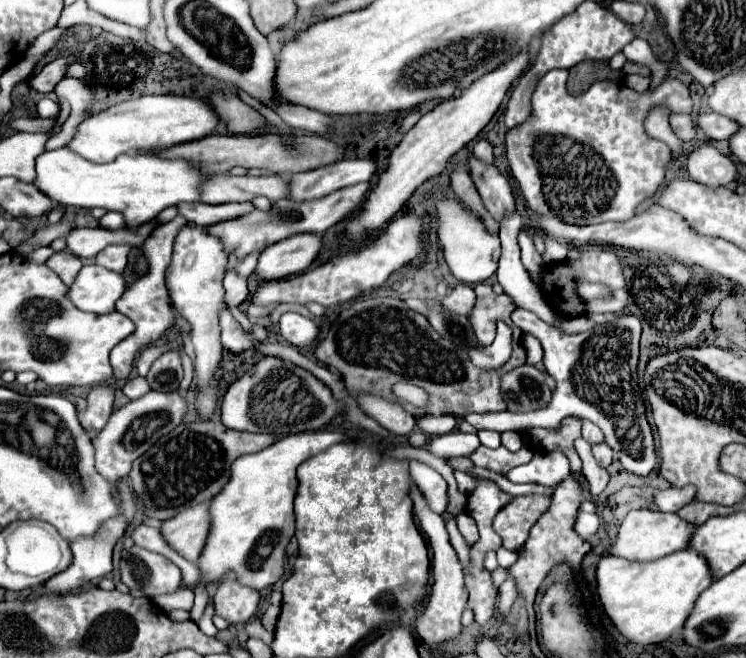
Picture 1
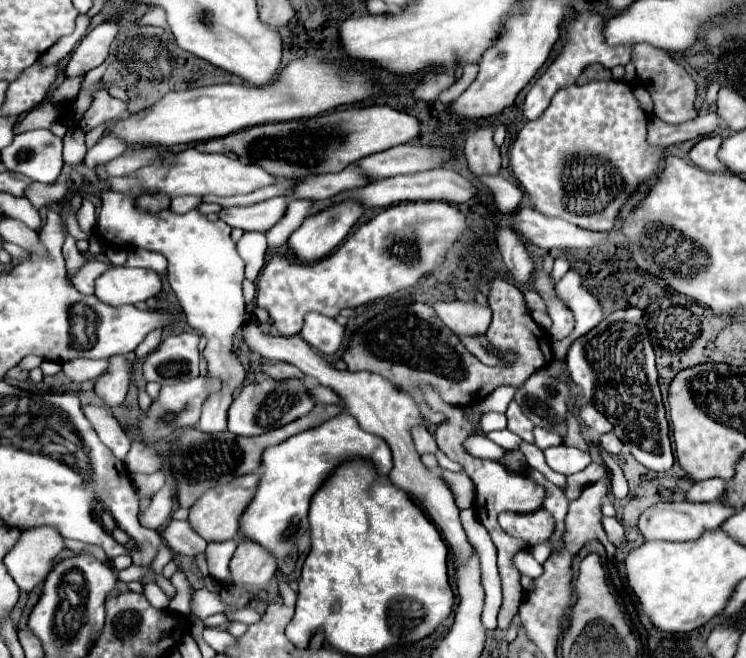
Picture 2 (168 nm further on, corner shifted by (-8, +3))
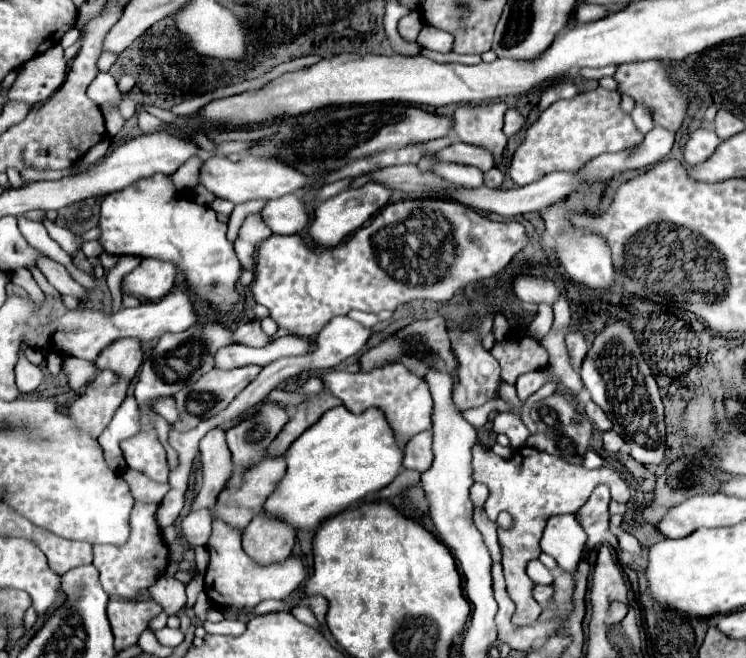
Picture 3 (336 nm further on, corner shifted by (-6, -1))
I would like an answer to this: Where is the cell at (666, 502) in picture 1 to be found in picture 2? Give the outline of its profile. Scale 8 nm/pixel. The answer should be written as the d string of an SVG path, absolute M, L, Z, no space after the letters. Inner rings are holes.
M710 478L710 480L702 480L702 482L696 482L688 492L686 492L686 498L692 500L692 502L714 502L714 500L720 500L726 490L728 490L728 482L720 480L720 478Z

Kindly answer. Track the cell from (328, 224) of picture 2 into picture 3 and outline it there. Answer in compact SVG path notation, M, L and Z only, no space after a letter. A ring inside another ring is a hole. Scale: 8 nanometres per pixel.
M370 182L370 186L362 186L362 190L344 190L338 196L314 208L314 216L308 224L308 236L318 246L324 246L324 248L338 246L348 234L358 230L374 212L386 206L388 200L390 200L390 190L386 190L386 186L374 186L374 182Z

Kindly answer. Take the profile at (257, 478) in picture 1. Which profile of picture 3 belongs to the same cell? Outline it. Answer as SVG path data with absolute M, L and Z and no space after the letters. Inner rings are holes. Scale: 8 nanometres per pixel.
M338 406L334 410L328 410L310 430L306 430L298 440L294 440L292 446L286 450L284 454L286 474L278 482L276 490L266 498L264 512L268 516L274 516L276 520L286 522L298 532L312 530L322 520L346 510L350 504L388 486L394 480L394 476L400 472L402 458L404 454L398 448L396 438L386 418L382 418L380 410L368 410L368 414L354 416L344 406Z

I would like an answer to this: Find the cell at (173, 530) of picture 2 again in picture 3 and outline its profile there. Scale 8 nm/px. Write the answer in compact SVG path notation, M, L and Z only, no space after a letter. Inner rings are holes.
M198 510L190 512L184 516L178 524L180 536L190 544L190 546L204 546L210 536L210 524L212 524L212 514L210 510Z

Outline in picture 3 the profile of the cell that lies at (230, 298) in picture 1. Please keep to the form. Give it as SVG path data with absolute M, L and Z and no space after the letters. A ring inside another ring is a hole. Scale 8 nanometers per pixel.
M250 214L244 220L240 234L234 242L234 252L236 252L244 270L254 270L254 252L258 248L258 242L262 242L264 238L270 238L270 236L272 236L272 232L262 222L260 214Z

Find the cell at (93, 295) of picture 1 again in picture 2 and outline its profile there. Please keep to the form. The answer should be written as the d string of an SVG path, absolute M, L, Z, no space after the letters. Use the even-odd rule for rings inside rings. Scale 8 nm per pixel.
M114 266L96 278L96 298L110 306L138 304L162 290L160 274L148 268Z

